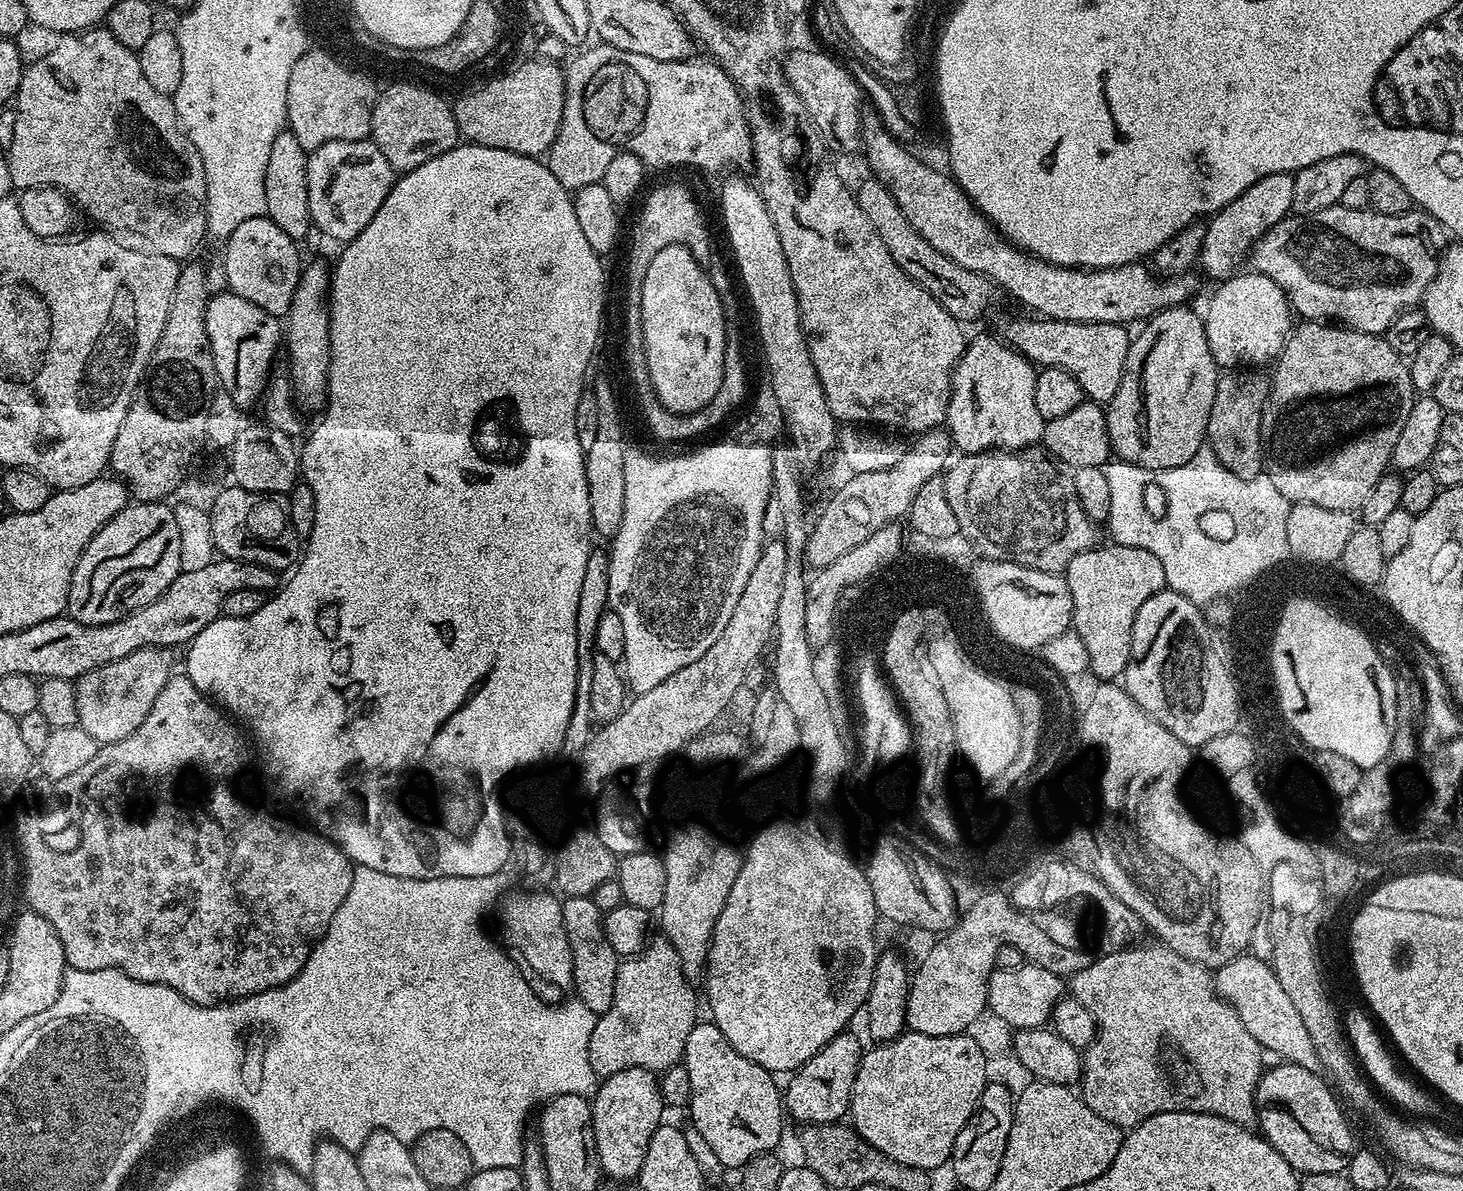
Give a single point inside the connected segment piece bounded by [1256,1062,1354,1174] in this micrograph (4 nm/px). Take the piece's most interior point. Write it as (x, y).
(1305, 1095)

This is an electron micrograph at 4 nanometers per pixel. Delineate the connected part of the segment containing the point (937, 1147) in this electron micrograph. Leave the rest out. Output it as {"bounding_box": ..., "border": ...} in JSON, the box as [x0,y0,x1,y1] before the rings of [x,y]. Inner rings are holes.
{"bounding_box":[850,1030,989,1170],"border":[[[905,1030],[896,1039],[872,1047],[876,1048],[869,1052],[867,1049],[861,1055],[850,1105],[850,1120],[852,1116],[851,1123],[860,1133],[860,1139],[882,1150],[882,1154],[898,1162],[906,1162],[906,1166],[929,1170],[940,1168],[943,1164],[945,1167],[952,1159],[958,1130],[962,1130],[962,1126],[966,1126],[968,1119],[975,1114],[981,1103],[984,1084],[989,1083],[986,1058],[982,1050],[978,1050],[978,1042],[974,1042],[971,1034],[931,1036]]]}

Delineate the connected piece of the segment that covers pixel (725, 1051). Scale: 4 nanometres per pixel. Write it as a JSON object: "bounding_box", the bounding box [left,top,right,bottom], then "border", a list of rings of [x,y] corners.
{"bounding_box":[682,1022,786,1169],"border":[[[698,1022],[686,1038],[682,1064],[689,1072],[691,1123],[696,1124],[725,1169],[739,1169],[747,1160],[773,1151],[784,1132],[786,1112],[773,1073],[750,1062],[711,1022]]]}

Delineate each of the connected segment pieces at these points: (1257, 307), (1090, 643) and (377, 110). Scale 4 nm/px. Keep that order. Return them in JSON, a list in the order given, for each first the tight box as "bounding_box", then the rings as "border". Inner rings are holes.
[{"bounding_box":[1203,270,1294,370],"border":[[[1251,270],[1245,271],[1245,276],[1241,274],[1233,274],[1228,277],[1227,280],[1223,281],[1219,285],[1220,288],[1212,296],[1212,301],[1208,304],[1208,312],[1203,313],[1204,317],[1204,329],[1206,330],[1206,338],[1208,339],[1208,345],[1210,346],[1210,354],[1216,359],[1217,365],[1224,370],[1236,370],[1241,366],[1264,366],[1267,362],[1275,361],[1276,357],[1279,356],[1280,352],[1284,349],[1284,341],[1288,339],[1293,327],[1294,327],[1294,313],[1288,303],[1288,299],[1284,297],[1284,291],[1280,289],[1276,283],[1270,278],[1266,278],[1260,272],[1253,272]]]},{"bounding_box":[1066,542,1165,682],"border":[[[1108,542],[1105,548],[1097,546],[1072,559],[1066,579],[1072,599],[1072,628],[1086,648],[1091,674],[1100,682],[1123,677],[1130,658],[1134,618],[1138,618],[1146,598],[1165,591],[1162,562],[1150,550]]]},{"bounding_box":[372,84,461,174],"border":[[[392,84],[388,89],[381,91],[376,97],[376,105],[372,111],[373,144],[386,154],[386,162],[403,174],[422,166],[422,162],[430,162],[430,158],[438,158],[438,154],[446,154],[451,148],[461,143],[460,128],[456,125],[456,113],[453,105],[447,104],[436,92],[423,88],[420,84]]]}]

